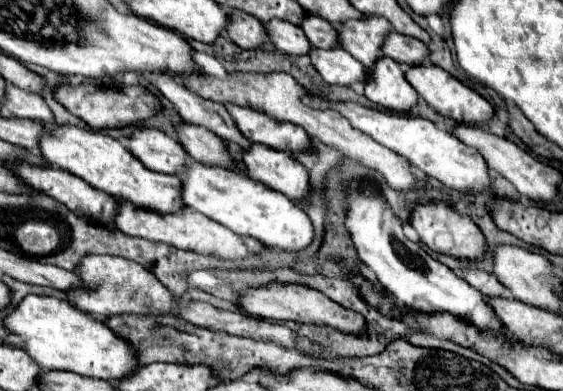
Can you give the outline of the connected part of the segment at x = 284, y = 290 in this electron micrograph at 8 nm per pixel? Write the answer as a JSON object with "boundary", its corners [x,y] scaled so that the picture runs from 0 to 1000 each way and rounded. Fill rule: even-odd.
{"boundary":[[[483,726],[476,737],[451,737],[430,757],[426,783],[433,788],[433,798],[458,808],[458,813],[476,813],[476,818],[494,818],[494,824],[522,818],[522,824],[536,824],[536,829],[586,834],[586,839],[607,844],[611,854],[629,854],[629,859],[639,859],[650,849],[650,824],[647,824],[643,803],[597,777],[593,767],[586,767],[583,757],[575,757],[565,742],[529,731],[529,726]]]}

